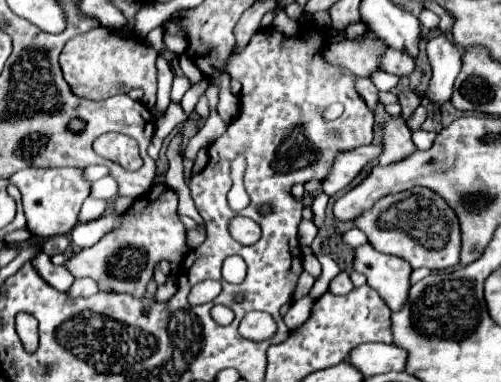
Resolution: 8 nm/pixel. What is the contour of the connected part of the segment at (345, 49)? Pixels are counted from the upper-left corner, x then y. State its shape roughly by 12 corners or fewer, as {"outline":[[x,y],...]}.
{"outline":[[367,40],[329,42],[329,64],[367,78],[382,71],[385,42]]}

